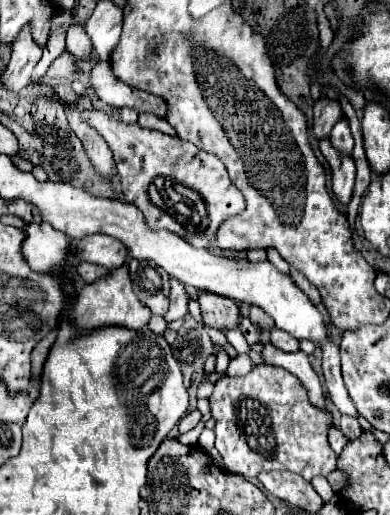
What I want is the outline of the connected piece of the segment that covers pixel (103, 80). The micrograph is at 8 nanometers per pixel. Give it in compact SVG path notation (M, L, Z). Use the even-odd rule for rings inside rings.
M96 62L94 64L92 86L94 86L96 96L108 106L132 108L138 114L150 112L162 120L168 114L168 106L160 96L154 96L150 92L144 92L144 90L138 90L138 88L124 84L122 80L118 80L112 74L112 66L108 62Z

